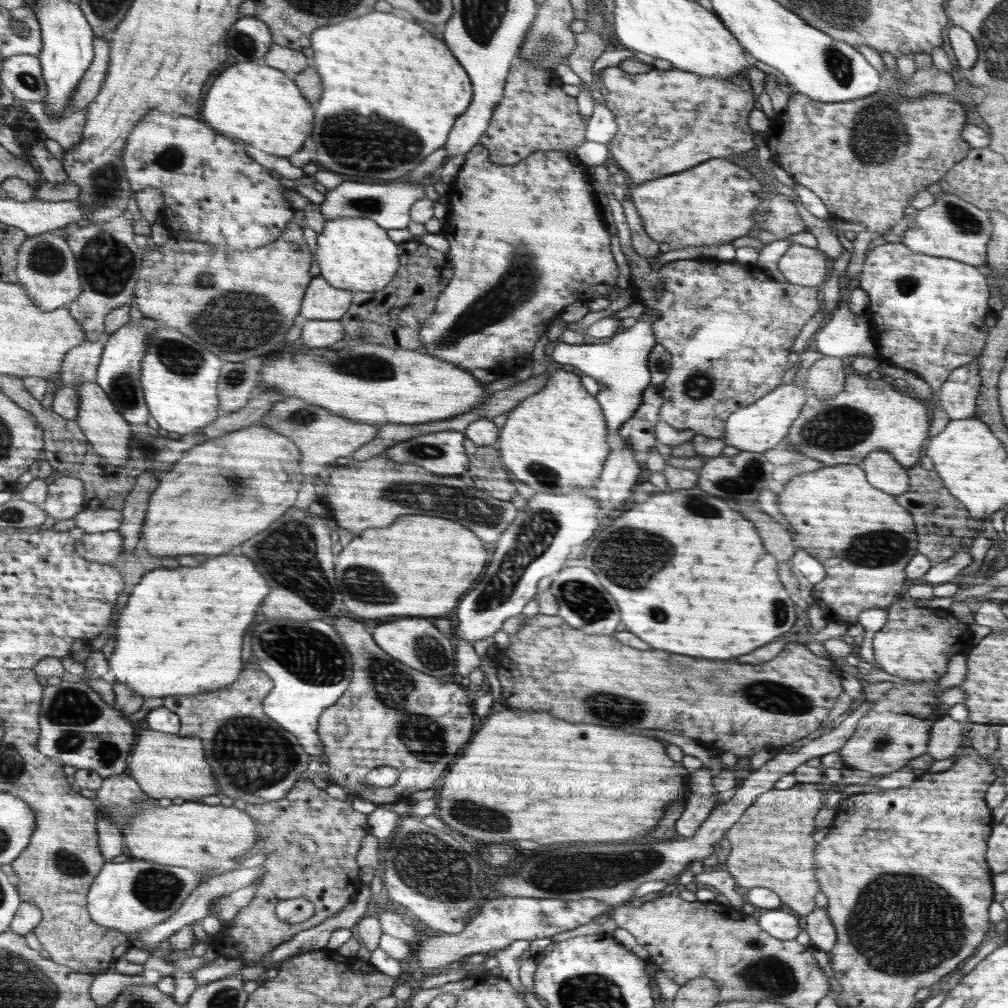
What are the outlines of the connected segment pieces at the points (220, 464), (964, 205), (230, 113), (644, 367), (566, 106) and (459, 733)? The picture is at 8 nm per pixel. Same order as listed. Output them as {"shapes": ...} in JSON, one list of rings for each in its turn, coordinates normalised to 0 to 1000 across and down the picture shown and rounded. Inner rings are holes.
{"shapes":[[[[259,420],[190,444],[175,462],[159,471],[155,487],[147,496],[139,537],[143,537],[145,546],[157,554],[183,550],[218,552],[228,548],[232,542],[264,526],[292,502],[298,478],[302,476],[298,452],[287,435],[270,429]],[[194,522],[198,522],[200,536],[218,538],[194,538]]],[[[933,190],[928,193],[927,202],[911,209],[902,227],[895,233],[895,241],[908,251],[943,256],[969,265],[979,260],[979,242],[984,231],[984,219],[979,209],[950,194]]],[[[238,62],[214,77],[198,119],[231,139],[286,157],[310,135],[312,107],[288,74],[256,62]]],[[[642,304],[642,308],[632,316],[631,321],[616,330],[609,331],[605,339],[598,342],[562,341],[555,338],[558,330],[562,327],[562,319],[555,314],[548,319],[542,329],[544,338],[551,339],[547,352],[548,359],[552,359],[554,362],[566,361],[581,373],[590,376],[593,381],[601,383],[600,387],[594,387],[590,397],[596,403],[599,417],[601,417],[601,425],[605,430],[613,429],[615,423],[625,417],[624,415],[639,395],[639,387],[645,383],[646,379],[643,355],[651,341],[646,321],[652,316],[652,311],[647,305]]],[[[512,60],[506,66],[502,76],[499,96],[492,102],[488,110],[488,117],[484,127],[476,136],[475,142],[483,147],[486,161],[496,165],[508,165],[520,160],[525,153],[531,150],[568,150],[579,142],[582,119],[573,112],[571,97],[558,90],[558,82],[546,75],[534,63]]],[[[334,611],[327,617],[333,629],[337,631],[337,635],[345,643],[345,647],[349,649],[349,659],[353,665],[349,673],[349,681],[333,696],[333,700],[321,704],[315,716],[314,725],[321,739],[322,750],[325,750],[327,771],[344,786],[367,792],[367,796],[373,799],[407,794],[407,790],[411,791],[414,785],[437,780],[437,776],[433,774],[452,752],[454,744],[466,734],[470,724],[469,701],[465,698],[466,691],[460,682],[408,664],[394,653],[382,648],[372,639],[369,629],[363,625],[359,617],[351,617],[343,611],[341,613]],[[377,761],[392,762],[396,766],[393,776],[379,782],[364,780],[363,768]]]]}

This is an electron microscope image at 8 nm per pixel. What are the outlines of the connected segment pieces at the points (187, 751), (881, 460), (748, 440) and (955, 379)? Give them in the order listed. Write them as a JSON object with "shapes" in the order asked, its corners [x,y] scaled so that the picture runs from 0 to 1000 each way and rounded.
{"shapes":[[[[137,721],[135,728],[137,724],[141,724],[139,736],[135,736],[135,748],[131,748],[131,754],[127,754],[125,766],[133,771],[147,791],[161,795],[162,792],[173,793],[177,790],[185,795],[198,795],[204,790],[217,788],[215,774],[210,770],[207,756],[202,754],[198,732],[179,732],[175,728],[159,728]]],[[[866,446],[853,459],[859,476],[883,492],[892,492],[902,485],[900,464],[896,463],[881,447]]],[[[790,379],[774,381],[758,395],[727,409],[720,417],[716,435],[720,441],[728,442],[735,447],[760,448],[782,432],[784,424],[792,415],[799,401],[800,391],[798,391],[796,382],[791,382]]],[[[970,357],[952,363],[944,370],[933,385],[933,404],[943,417],[966,415],[970,391],[972,391],[972,373]]]]}

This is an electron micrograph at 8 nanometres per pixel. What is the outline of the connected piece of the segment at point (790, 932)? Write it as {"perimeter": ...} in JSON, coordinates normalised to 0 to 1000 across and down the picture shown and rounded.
{"perimeter":[[[760,902],[751,907],[752,919],[768,931],[786,933],[794,927],[794,917],[790,908],[786,909],[774,902]]]}

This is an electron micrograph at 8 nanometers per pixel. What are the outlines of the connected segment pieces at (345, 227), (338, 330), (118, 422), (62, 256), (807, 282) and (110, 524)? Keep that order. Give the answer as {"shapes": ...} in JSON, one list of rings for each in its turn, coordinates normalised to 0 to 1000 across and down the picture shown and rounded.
{"shapes":[[[[332,216],[323,218],[320,229],[315,231],[313,257],[317,264],[319,273],[325,282],[333,286],[346,289],[363,288],[363,290],[375,290],[379,288],[390,276],[396,263],[396,244],[391,241],[383,227],[375,224],[366,216]]],[[[306,317],[298,331],[305,345],[332,344],[337,342],[341,325],[335,317]]],[[[83,376],[77,378],[75,384],[79,392],[78,413],[75,419],[81,425],[82,431],[89,437],[90,442],[97,447],[98,451],[111,462],[126,460],[130,448],[128,440],[131,438],[131,422],[127,421],[116,407],[114,400],[109,396],[101,384],[95,379],[85,379]]],[[[48,229],[29,234],[17,251],[17,272],[20,282],[33,301],[43,309],[60,307],[82,290],[77,260],[62,230]]],[[[788,241],[774,255],[772,266],[786,282],[813,287],[821,276],[823,258],[810,245]]],[[[89,502],[83,504],[72,515],[75,517],[75,523],[81,524],[85,529],[105,529],[119,524],[122,508],[116,504],[109,506]]]]}

